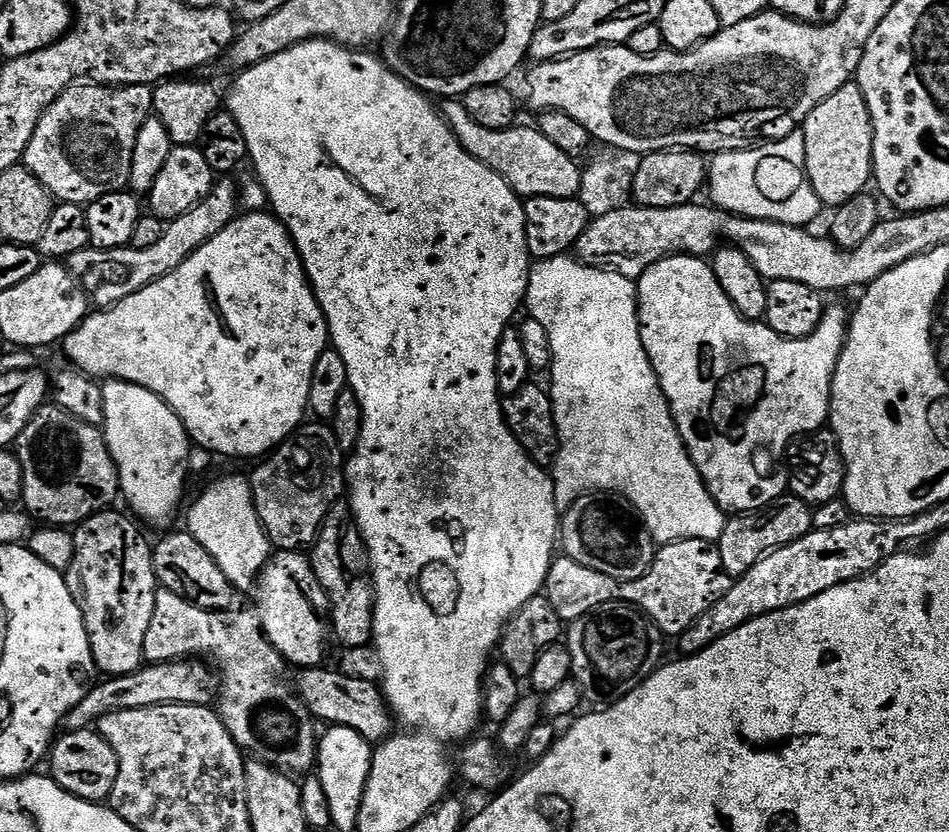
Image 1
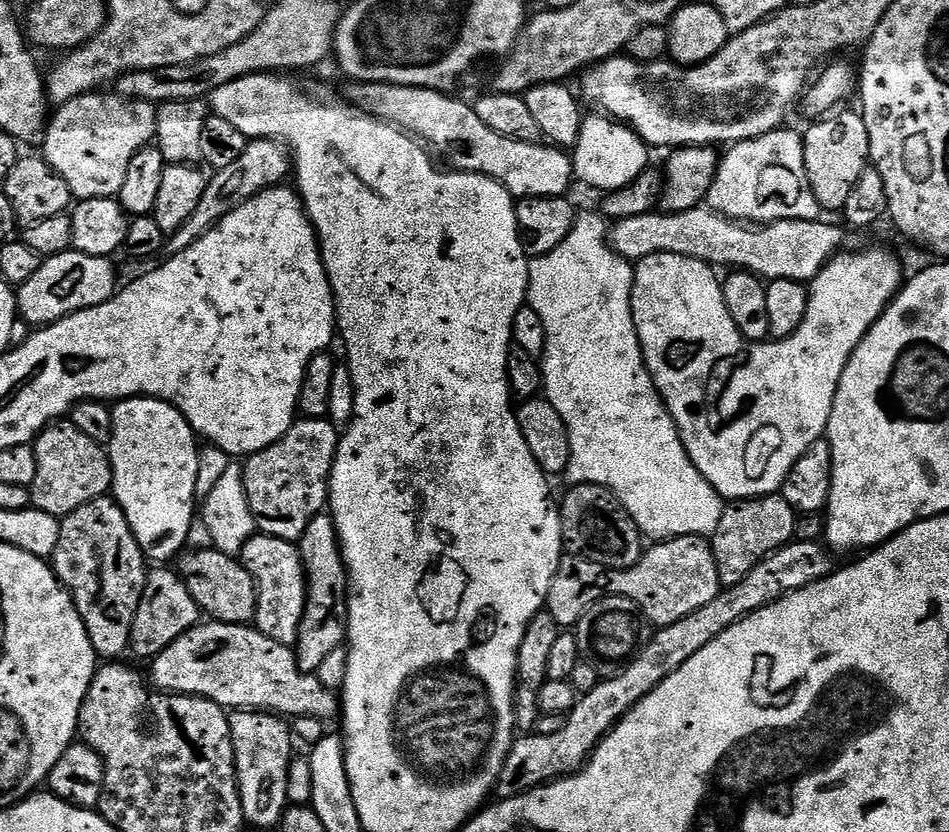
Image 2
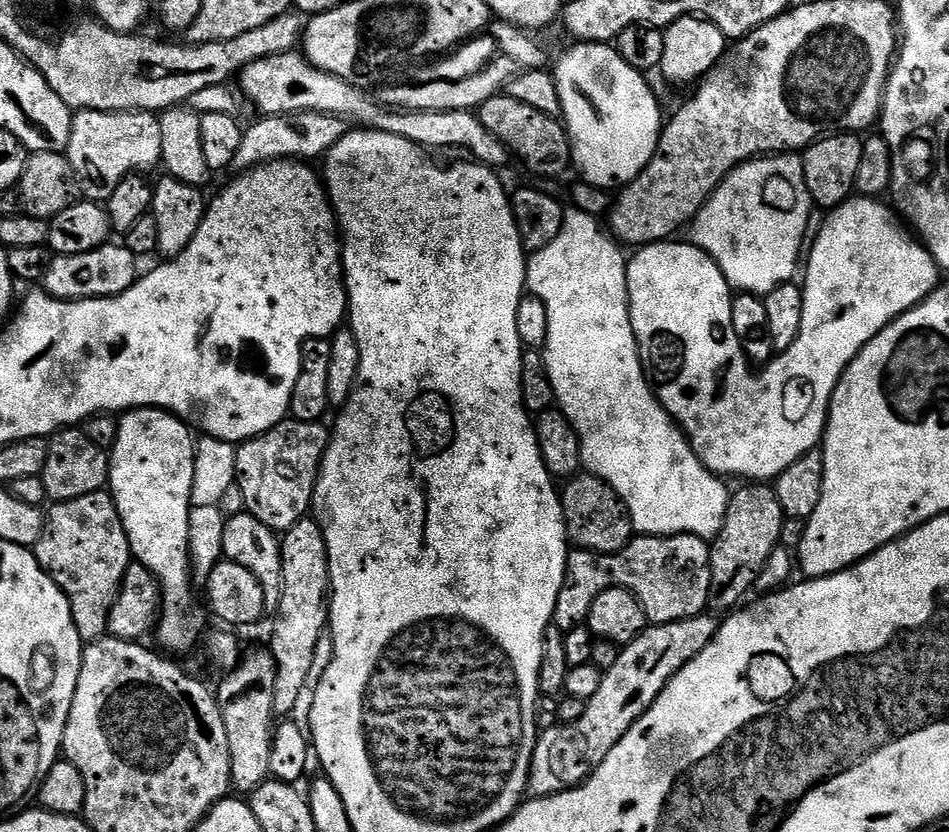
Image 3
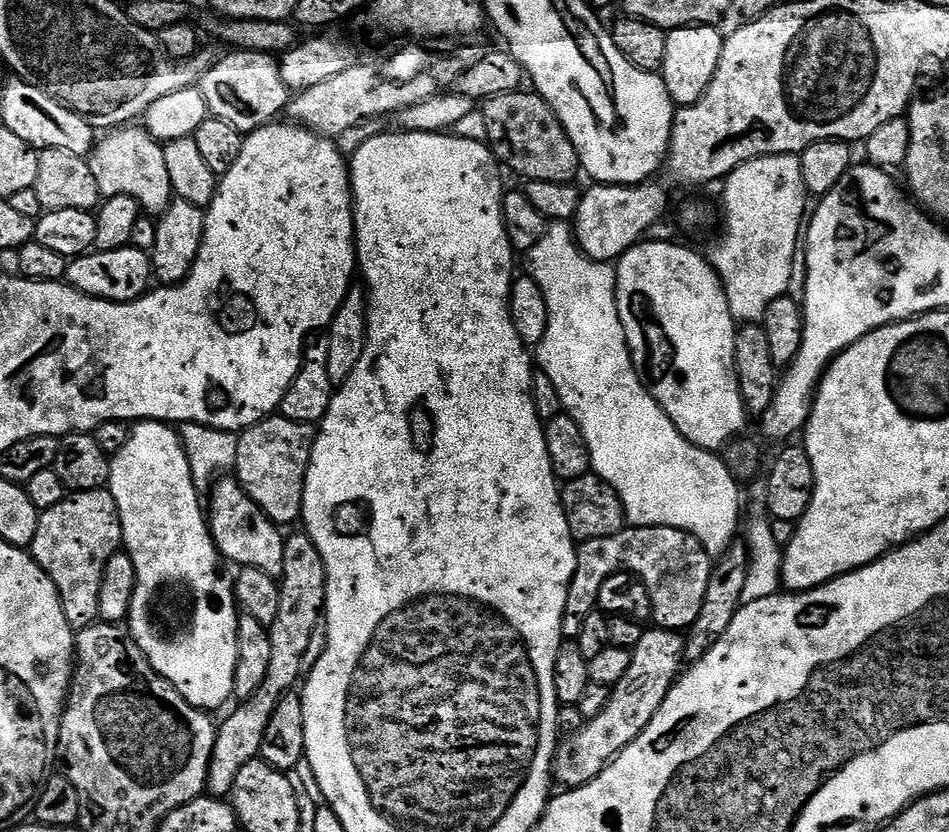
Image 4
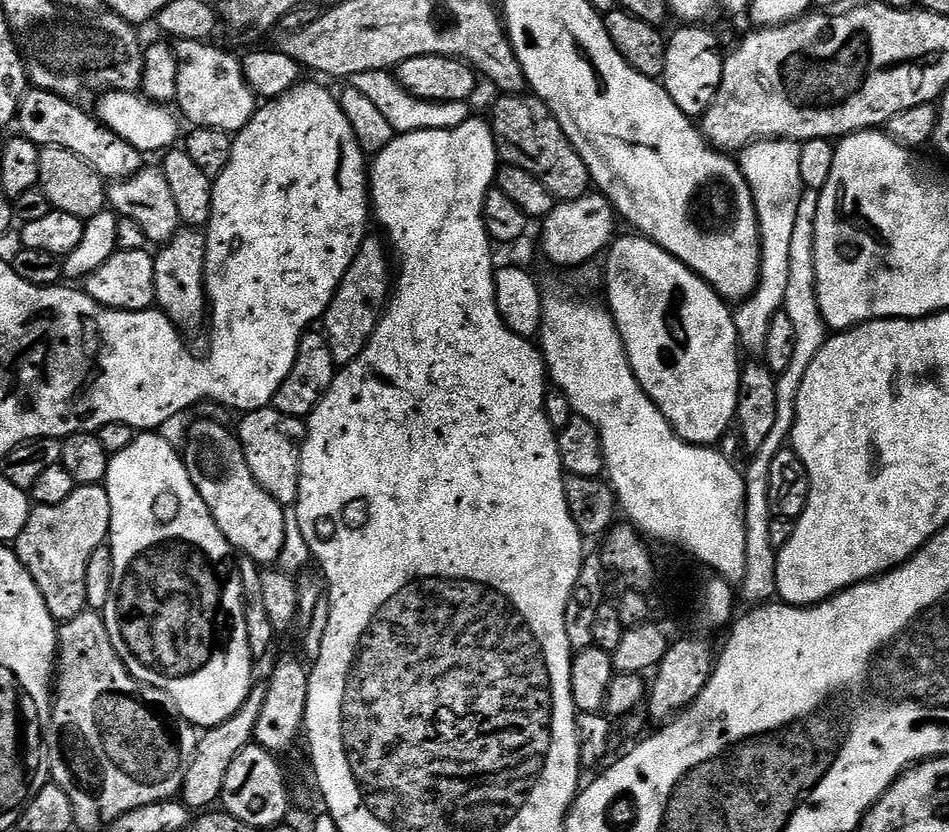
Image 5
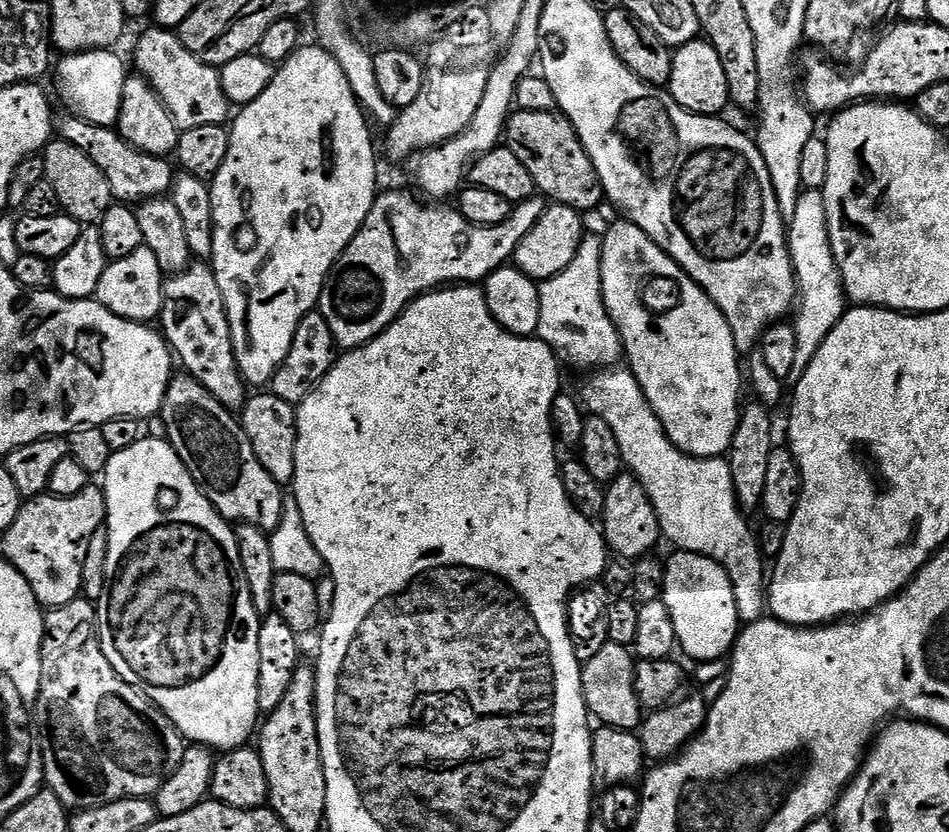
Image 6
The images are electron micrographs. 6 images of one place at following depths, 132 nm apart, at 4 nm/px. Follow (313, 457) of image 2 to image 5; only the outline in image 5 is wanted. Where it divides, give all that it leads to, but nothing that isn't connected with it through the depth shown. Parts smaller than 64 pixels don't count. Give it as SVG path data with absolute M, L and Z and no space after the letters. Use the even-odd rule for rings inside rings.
M275 406L259 408L253 412L243 413L239 417L238 435L240 445L246 454L246 466L250 466L250 474L282 505L295 505L300 485L300 459L304 449L306 424L299 416L282 414Z

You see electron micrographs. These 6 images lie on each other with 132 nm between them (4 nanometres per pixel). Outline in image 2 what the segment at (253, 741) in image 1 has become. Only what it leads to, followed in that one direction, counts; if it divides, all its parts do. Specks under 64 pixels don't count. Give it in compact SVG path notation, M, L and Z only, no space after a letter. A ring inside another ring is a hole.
M156 566L146 578L146 586L142 590L142 602L138 602L138 614L134 614L134 626L130 630L128 647L131 655L141 656L144 662L151 661L170 642L174 642L183 632L201 623L200 607L194 602L190 590L186 590L184 579L179 571L172 572L168 566Z

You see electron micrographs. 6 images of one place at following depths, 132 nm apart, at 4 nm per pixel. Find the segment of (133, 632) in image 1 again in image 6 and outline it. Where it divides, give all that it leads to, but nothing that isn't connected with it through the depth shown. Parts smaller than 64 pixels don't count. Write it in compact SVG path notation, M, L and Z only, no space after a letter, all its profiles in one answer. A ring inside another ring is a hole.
M100 486L83 488L73 496L34 496L21 503L13 524L2 532L2 556L26 578L41 609L61 608L81 595L86 550L90 550L94 530L105 527L107 514L106 498Z

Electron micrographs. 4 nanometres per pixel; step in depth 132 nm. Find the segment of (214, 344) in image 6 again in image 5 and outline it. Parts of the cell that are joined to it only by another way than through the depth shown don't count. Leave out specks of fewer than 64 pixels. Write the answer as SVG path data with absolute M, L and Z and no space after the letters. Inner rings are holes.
M181 227L166 243L159 245L158 251L153 255L154 262L154 294L156 295L155 307L164 312L172 320L173 325L181 330L196 328L200 323L205 323L206 313L210 305L204 290L204 263L208 249L207 235L199 228Z

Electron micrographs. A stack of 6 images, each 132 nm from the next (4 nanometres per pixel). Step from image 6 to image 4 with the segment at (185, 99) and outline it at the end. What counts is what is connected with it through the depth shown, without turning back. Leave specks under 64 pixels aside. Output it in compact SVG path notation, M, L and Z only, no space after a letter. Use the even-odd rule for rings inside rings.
M239 50L229 51L229 56L224 56L215 61L199 82L199 90L204 95L204 101L211 115L222 118L222 122L230 122L241 134L252 132L261 128L263 124L273 123L276 116L285 111L290 99L290 93L286 82L282 82L278 60L275 55L266 52L242 52Z

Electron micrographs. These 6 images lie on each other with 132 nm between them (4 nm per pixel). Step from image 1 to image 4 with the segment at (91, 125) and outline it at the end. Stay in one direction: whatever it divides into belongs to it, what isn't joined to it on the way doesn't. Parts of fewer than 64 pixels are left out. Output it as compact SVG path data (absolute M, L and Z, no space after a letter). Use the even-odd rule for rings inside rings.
M121 126L101 136L104 137L95 141L87 157L90 174L94 174L101 197L129 196L148 214L167 210L174 193L170 186L170 173L166 170L164 144L153 138L143 126Z

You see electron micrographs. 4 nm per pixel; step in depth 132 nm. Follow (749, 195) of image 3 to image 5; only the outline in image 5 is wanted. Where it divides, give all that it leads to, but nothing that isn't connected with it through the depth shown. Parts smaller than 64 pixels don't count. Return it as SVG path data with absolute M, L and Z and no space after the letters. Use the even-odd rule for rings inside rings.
M755 140L753 144L747 144L738 152L738 163L752 191L760 227L760 281L751 296L739 301L734 312L736 339L743 351L745 348L748 352L763 353L766 346L766 330L770 328L774 314L781 312L784 307L786 282L790 282L790 238L794 234L794 221L798 219L798 202L805 190L802 173L798 170L799 157L800 144L794 140Z

